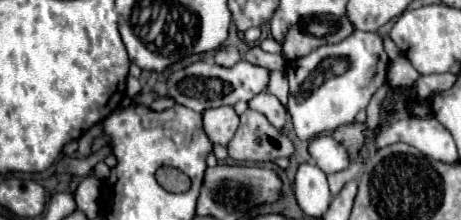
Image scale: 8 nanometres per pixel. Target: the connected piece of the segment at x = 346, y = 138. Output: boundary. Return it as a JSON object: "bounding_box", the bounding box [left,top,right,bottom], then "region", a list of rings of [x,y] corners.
{"bounding_box":[332,122,366,156],"region":[[[350,122],[346,126],[338,126],[332,132],[332,138],[342,142],[346,146],[346,152],[350,156],[358,156],[362,146],[364,146],[364,132],[366,132],[366,124],[358,124],[358,122]]]}

